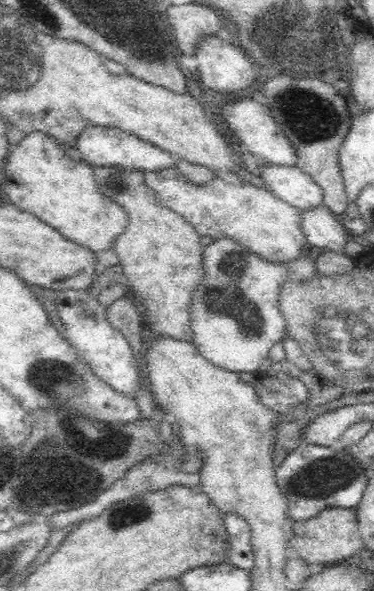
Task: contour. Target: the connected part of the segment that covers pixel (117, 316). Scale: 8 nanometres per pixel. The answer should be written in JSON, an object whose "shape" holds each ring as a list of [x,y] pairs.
{"shape":[[[127,298],[115,300],[111,306],[105,308],[105,318],[107,318],[109,324],[113,324],[115,328],[119,328],[125,334],[131,348],[135,348],[133,352],[137,356],[143,356],[143,352],[139,352],[139,348],[141,348],[139,318],[137,318],[137,310],[135,310],[133,302],[129,302]]]}

